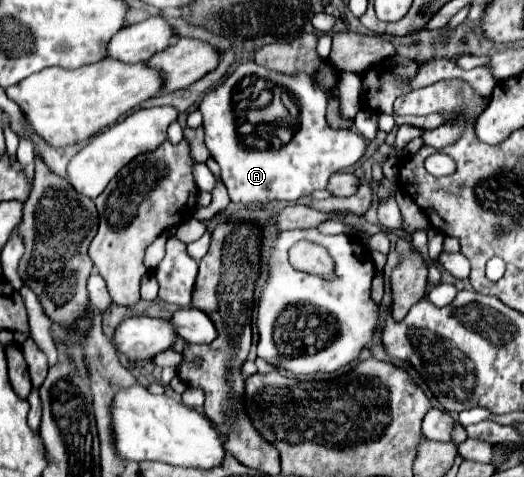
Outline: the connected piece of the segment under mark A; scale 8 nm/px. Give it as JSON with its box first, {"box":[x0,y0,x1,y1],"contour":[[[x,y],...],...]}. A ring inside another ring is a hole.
{"box":[200,60,366,204],"contour":[[[254,60],[236,68],[222,84],[204,94],[200,112],[204,116],[206,148],[220,164],[222,180],[228,188],[230,200],[240,204],[270,202],[270,200],[298,200],[316,190],[324,190],[334,172],[354,166],[366,152],[366,140],[352,130],[332,130],[326,124],[326,94],[306,74],[284,76],[258,66]]]}

